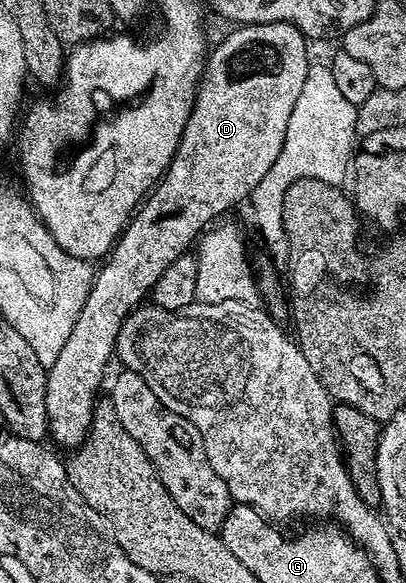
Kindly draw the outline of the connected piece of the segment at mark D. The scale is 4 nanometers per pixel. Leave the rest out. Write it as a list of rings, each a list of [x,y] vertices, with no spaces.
[[[269,22],[268,24],[245,24],[236,27],[235,32],[231,32],[219,45],[210,49],[207,63],[203,65],[203,76],[199,80],[199,93],[195,95],[195,105],[189,116],[189,122],[185,126],[185,130],[181,134],[181,142],[177,146],[177,150],[173,154],[171,164],[167,171],[163,173],[159,183],[151,189],[149,195],[139,205],[134,216],[127,221],[127,227],[120,234],[119,239],[115,242],[115,247],[107,253],[102,261],[103,269],[94,276],[87,288],[87,297],[85,298],[85,306],[81,306],[81,314],[77,314],[77,318],[73,322],[73,330],[69,330],[69,338],[65,342],[65,346],[61,346],[61,355],[57,357],[57,362],[53,362],[53,366],[47,369],[47,393],[45,394],[45,406],[47,407],[47,427],[49,429],[50,439],[56,440],[61,447],[66,450],[74,450],[83,443],[87,437],[87,430],[90,428],[97,401],[100,399],[99,387],[103,384],[103,375],[107,372],[107,363],[111,360],[111,355],[114,357],[117,352],[119,343],[119,335],[123,329],[125,318],[129,318],[129,314],[134,312],[136,308],[144,303],[143,300],[152,295],[157,278],[161,278],[161,274],[165,274],[165,270],[169,270],[169,266],[173,266],[173,262],[177,262],[179,256],[184,255],[188,251],[187,248],[196,243],[202,237],[205,229],[208,226],[214,225],[218,216],[226,214],[230,208],[235,208],[239,203],[246,201],[251,195],[251,191],[257,186],[257,182],[261,182],[261,178],[265,178],[265,174],[269,174],[269,169],[272,168],[273,162],[277,162],[277,154],[281,154],[281,146],[285,142],[285,126],[289,126],[289,114],[293,114],[293,105],[297,103],[297,97],[301,94],[301,86],[305,86],[305,78],[307,77],[307,69],[309,67],[309,59],[307,60],[307,44],[309,45],[308,37],[303,35],[301,30],[297,30],[297,26],[293,26],[289,22]]]

